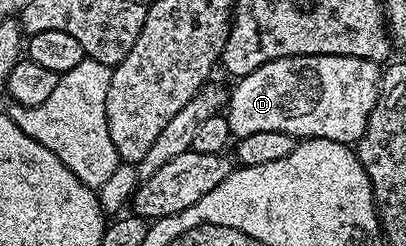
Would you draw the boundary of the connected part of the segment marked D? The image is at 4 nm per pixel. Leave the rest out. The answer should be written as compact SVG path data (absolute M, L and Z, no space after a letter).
M298 55L269 61L230 88L225 108L229 129L235 137L273 129L273 133L358 144L379 96L380 78L380 64L361 57Z

